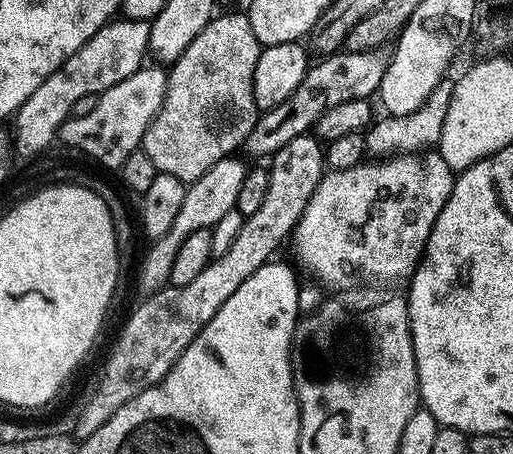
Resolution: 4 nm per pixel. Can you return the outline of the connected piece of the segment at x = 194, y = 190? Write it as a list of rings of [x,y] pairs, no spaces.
[[[230,156],[219,160],[199,180],[188,183],[185,195],[183,196],[183,208],[179,208],[179,216],[175,224],[163,237],[156,239],[153,246],[145,254],[145,259],[141,262],[141,282],[146,286],[146,291],[156,292],[169,282],[171,264],[175,264],[175,252],[179,252],[183,240],[191,236],[191,232],[200,230],[212,230],[215,224],[219,224],[219,219],[227,216],[227,212],[235,209],[239,200],[239,188],[243,188],[243,180],[247,173],[247,166],[240,162],[240,157]]]

